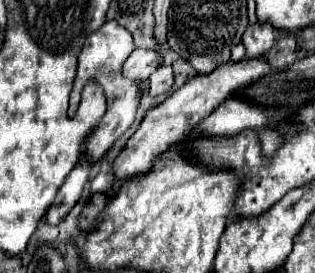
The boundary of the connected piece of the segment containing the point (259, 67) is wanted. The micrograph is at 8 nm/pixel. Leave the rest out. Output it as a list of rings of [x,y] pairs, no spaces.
[[[243,59],[239,63],[229,61],[225,65],[219,65],[209,75],[195,75],[191,81],[187,81],[183,87],[179,87],[175,93],[171,93],[161,105],[147,111],[139,129],[133,133],[133,137],[127,141],[125,149],[119,153],[119,157],[113,163],[113,169],[111,169],[111,173],[115,177],[113,185],[119,185],[123,181],[145,175],[151,169],[151,165],[155,163],[155,157],[165,153],[165,149],[169,149],[173,143],[181,141],[185,137],[185,133],[189,133],[217,105],[221,105],[221,101],[225,101],[225,97],[229,97],[229,93],[233,93],[241,85],[259,81],[261,77],[269,75],[269,71],[271,71],[271,67],[267,65],[265,59]]]

